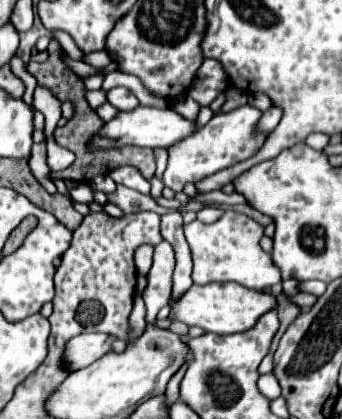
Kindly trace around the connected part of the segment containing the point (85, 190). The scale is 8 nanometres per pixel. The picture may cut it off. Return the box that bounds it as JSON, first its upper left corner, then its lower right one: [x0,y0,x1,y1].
[71,183,93,203]

